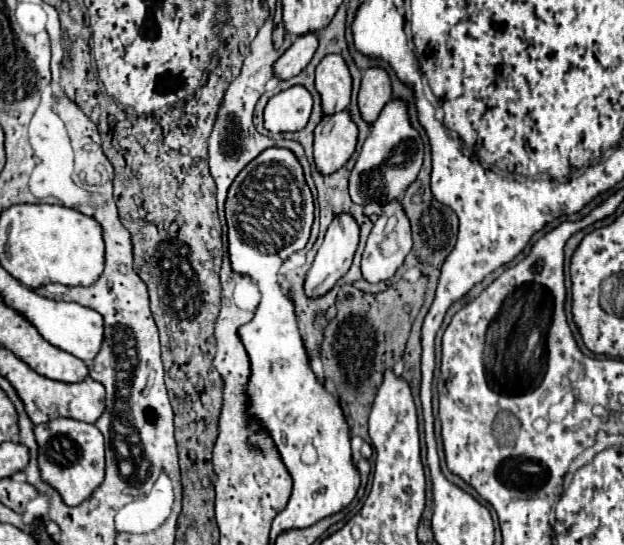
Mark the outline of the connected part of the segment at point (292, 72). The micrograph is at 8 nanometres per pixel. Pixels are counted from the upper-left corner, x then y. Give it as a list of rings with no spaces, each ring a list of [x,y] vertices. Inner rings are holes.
[[[307,32],[307,36],[297,36],[293,44],[285,50],[285,54],[277,60],[275,74],[281,80],[297,76],[313,58],[317,46],[319,46],[319,38],[315,32]]]

